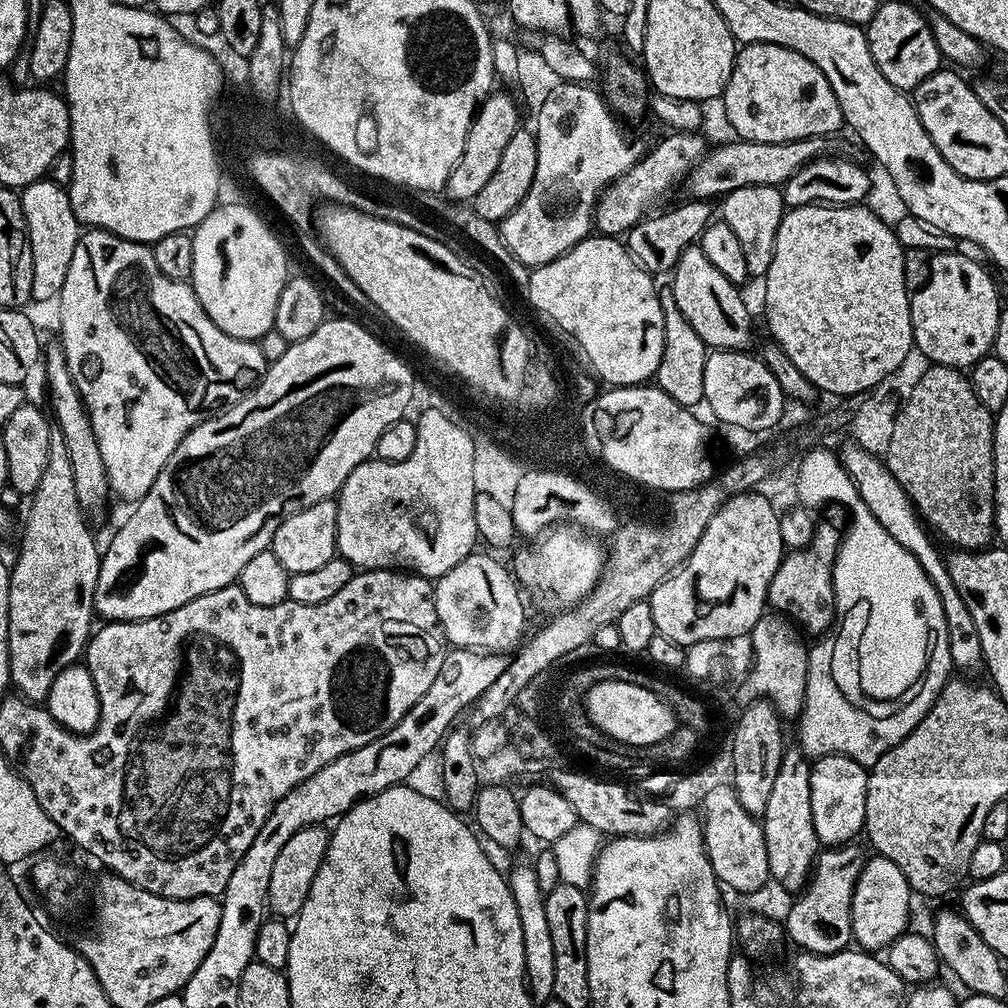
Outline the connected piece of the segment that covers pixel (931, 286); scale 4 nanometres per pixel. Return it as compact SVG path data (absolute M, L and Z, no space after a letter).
M957 250L937 252L931 257L928 281L910 296L913 345L933 365L971 369L993 351L1002 305L992 276L976 260Z

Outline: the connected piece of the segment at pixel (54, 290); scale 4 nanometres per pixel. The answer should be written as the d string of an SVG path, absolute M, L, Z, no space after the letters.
M51 178L36 180L19 193L20 205L24 211L24 227L26 229L26 248L32 252L32 296L36 300L55 301L62 290L62 282L66 282L66 270L70 270L70 258L74 258L74 246L78 246L78 238L82 225L77 220L70 206L67 191Z

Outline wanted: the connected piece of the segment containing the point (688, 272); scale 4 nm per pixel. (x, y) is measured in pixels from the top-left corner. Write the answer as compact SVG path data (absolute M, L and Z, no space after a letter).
M691 244L683 251L673 269L672 278L673 305L687 318L689 326L702 338L705 347L719 351L747 351L753 347L751 345L754 338L752 318L740 294L741 289L709 262L698 244Z

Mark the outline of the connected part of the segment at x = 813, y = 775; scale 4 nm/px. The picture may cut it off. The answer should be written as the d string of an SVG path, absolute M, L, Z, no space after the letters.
M839 754L819 757L811 765L809 784L814 830L819 843L824 846L843 846L855 841L855 836L861 835L866 814L868 772L865 765Z

